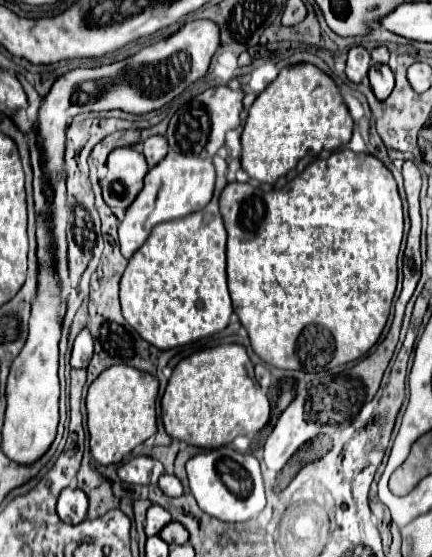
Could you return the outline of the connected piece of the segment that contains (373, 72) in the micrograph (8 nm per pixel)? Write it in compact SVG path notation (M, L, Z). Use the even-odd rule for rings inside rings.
M373 64L369 70L369 80L371 80L371 88L373 88L377 100L385 100L395 86L393 72L385 64Z

